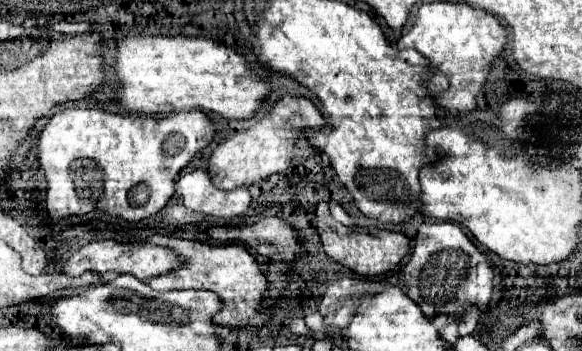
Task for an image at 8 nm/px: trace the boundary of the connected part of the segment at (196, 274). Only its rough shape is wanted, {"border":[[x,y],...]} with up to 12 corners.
{"border":[[164,235],[148,243],[182,259],[148,279],[156,291],[208,289],[215,324],[258,327],[268,283],[242,245]]}

